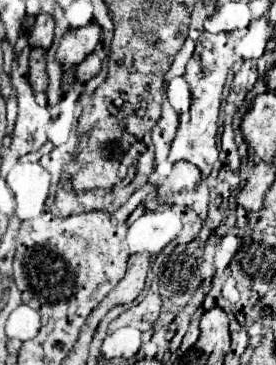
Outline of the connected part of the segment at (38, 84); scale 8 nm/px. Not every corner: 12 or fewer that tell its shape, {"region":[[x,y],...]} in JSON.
{"region":[[33,48],[27,80],[33,92],[45,92],[45,50]]}

